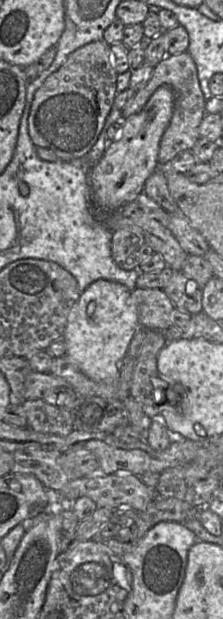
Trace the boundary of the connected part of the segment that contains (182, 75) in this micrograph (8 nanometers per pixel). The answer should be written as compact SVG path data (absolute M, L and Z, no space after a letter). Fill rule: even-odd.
M189 52L167 55L154 67L153 74L146 86L137 91L133 100L122 109L122 117L127 118L140 112L161 85L169 85L174 92L172 117L162 135L158 154L159 165L168 166L171 159L179 152L191 149L200 138L199 126L207 113L205 109L206 99L200 87L196 64Z

